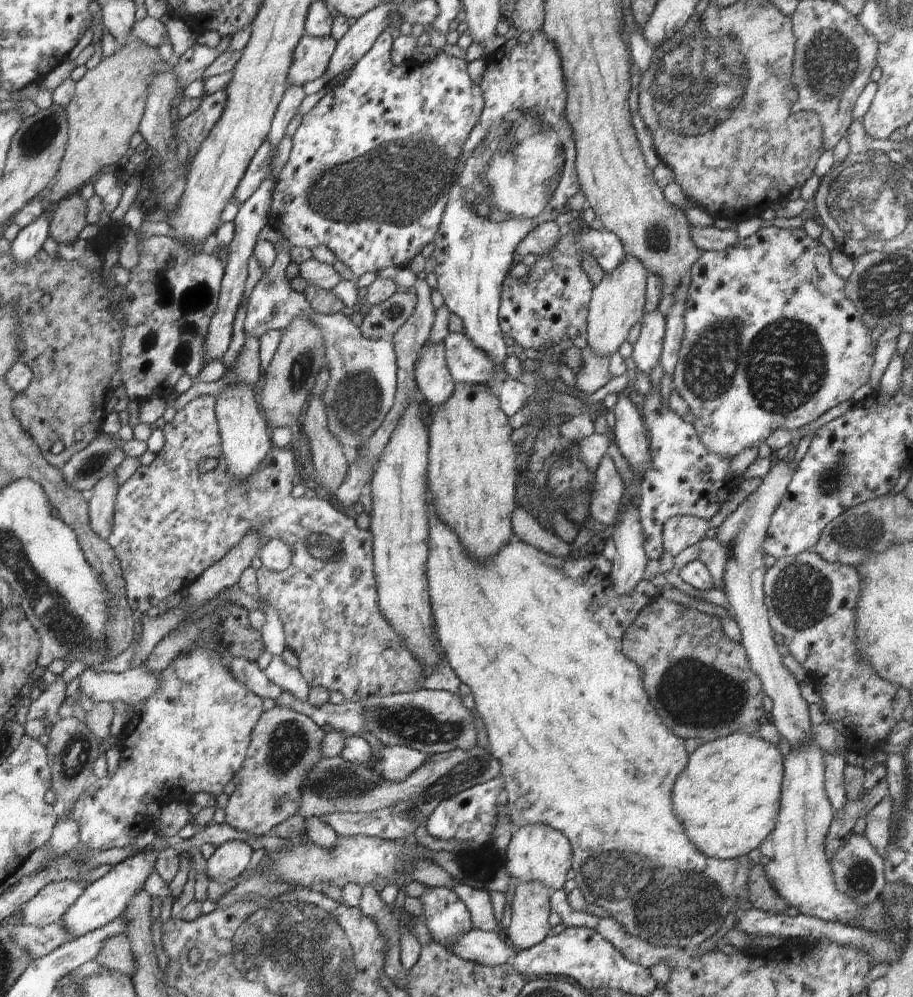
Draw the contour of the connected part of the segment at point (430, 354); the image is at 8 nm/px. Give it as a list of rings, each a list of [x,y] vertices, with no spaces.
[[[426,344],[414,364],[415,382],[425,401],[443,404],[454,394],[455,381],[446,368],[444,346]]]

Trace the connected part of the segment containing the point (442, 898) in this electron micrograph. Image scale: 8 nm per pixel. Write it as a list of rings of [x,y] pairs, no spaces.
[[[430,887],[420,898],[422,917],[434,942],[452,946],[458,936],[474,929],[472,916],[451,888]]]

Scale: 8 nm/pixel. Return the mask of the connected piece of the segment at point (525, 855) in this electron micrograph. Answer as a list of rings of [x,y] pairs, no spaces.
[[[528,824],[512,835],[506,853],[504,871],[521,882],[542,882],[554,891],[561,890],[571,869],[572,848],[566,836],[546,824]]]

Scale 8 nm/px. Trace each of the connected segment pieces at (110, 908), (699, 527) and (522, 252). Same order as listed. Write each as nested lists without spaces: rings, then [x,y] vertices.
[[[145,850],[126,858],[124,862],[112,865],[108,874],[91,883],[84,890],[84,894],[70,906],[69,910],[66,910],[66,916],[60,920],[66,932],[72,936],[82,937],[121,917],[128,902],[144,888],[146,880],[156,868],[156,858],[158,853]]]
[[[676,516],[663,526],[664,552],[676,557],[682,550],[696,545],[710,529],[710,522],[702,518]]]
[[[555,221],[540,224],[536,230],[532,230],[530,234],[520,242],[518,248],[516,248],[516,254],[524,257],[527,254],[544,255],[546,252],[550,252],[550,250],[558,244],[563,230],[564,229],[561,229]]]

